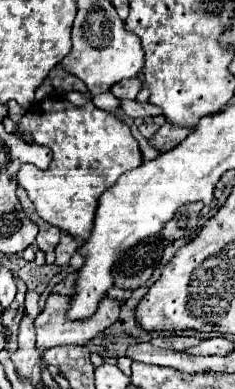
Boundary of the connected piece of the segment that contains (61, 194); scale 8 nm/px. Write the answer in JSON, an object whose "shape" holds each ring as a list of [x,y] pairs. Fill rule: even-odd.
{"shape":[[[45,98],[31,106],[17,122],[17,136],[31,136],[35,144],[45,144],[53,150],[53,160],[47,170],[41,172],[33,164],[25,163],[17,172],[18,183],[27,190],[37,214],[81,240],[85,240],[93,228],[97,198],[113,186],[123,172],[143,162],[131,128],[93,102],[73,106],[67,98]]]}

